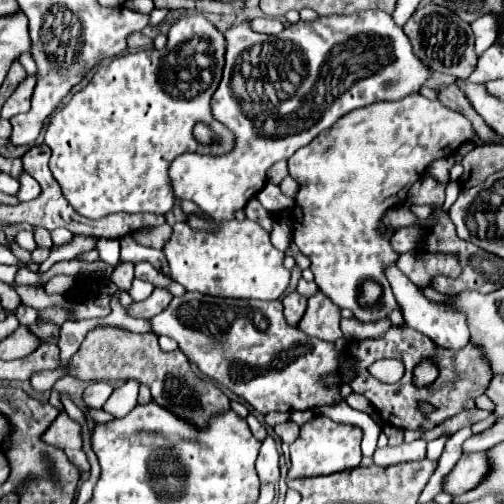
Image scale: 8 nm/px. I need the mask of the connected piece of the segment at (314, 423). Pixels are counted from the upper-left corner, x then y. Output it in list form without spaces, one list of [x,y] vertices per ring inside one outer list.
[[[316,414],[310,422],[300,428],[300,436],[290,444],[290,470],[288,478],[300,476],[326,476],[332,472],[342,472],[360,466],[362,460],[362,430],[352,424],[334,422],[322,414]]]

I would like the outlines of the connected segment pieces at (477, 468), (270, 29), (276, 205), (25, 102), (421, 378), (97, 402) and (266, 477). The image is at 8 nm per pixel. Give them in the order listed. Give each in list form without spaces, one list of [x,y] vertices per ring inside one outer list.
[[[486,452],[478,454],[464,454],[456,468],[444,478],[444,490],[452,496],[470,492],[482,484],[486,474],[492,470]]]
[[[254,18],[252,20],[252,30],[262,32],[262,34],[280,34],[284,30],[284,24],[276,18]]]
[[[268,182],[264,188],[257,194],[257,198],[261,204],[264,204],[266,210],[272,210],[276,214],[288,210],[292,206],[292,198],[284,196],[280,192],[280,187]]]
[[[28,76],[24,80],[24,84],[20,84],[20,88],[16,88],[16,92],[6,100],[6,104],[2,108],[2,118],[8,120],[8,118],[12,118],[16,114],[28,112],[30,110],[30,98],[32,98],[34,86],[36,86],[36,78]]]
[[[431,361],[421,362],[414,370],[414,384],[420,387],[428,386],[435,381],[438,371],[431,371]]]
[[[98,382],[98,384],[90,384],[84,392],[84,400],[88,406],[104,406],[104,402],[110,398],[114,390],[106,390],[106,384],[104,382]]]
[[[270,436],[262,442],[260,456],[256,460],[256,472],[258,472],[260,482],[266,482],[266,484],[278,482],[278,476],[280,476],[280,472],[278,472],[278,450],[276,450],[276,444]]]

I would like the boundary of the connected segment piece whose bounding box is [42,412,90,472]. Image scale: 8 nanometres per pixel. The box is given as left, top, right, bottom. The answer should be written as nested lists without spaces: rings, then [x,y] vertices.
[[[60,412],[60,416],[52,422],[52,426],[42,434],[42,440],[46,444],[62,448],[82,472],[90,470],[82,442],[82,426],[76,420],[72,420],[66,412]]]

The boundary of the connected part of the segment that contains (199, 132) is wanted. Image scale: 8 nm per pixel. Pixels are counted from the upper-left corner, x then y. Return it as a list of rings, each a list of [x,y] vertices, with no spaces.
[[[198,122],[198,124],[194,126],[194,138],[196,138],[198,144],[212,144],[212,142],[216,140],[214,134],[212,134],[212,130],[210,130],[208,124],[204,124],[204,122]]]

